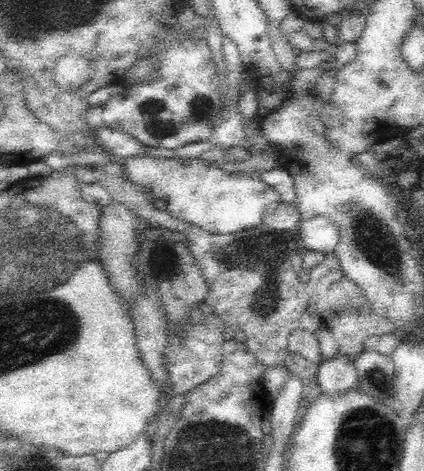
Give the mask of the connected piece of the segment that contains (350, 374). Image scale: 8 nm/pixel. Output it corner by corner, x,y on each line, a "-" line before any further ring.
335,356
322,361
317,370
316,380
322,389
322,395
337,395
354,389
357,372
352,358

